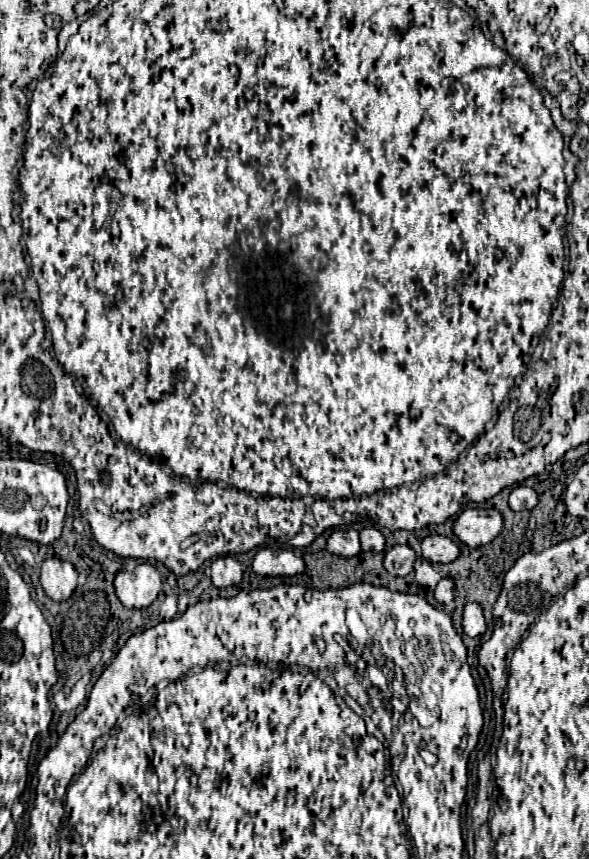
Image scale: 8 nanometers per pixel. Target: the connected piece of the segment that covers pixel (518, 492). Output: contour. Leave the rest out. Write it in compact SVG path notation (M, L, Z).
M516 486L508 498L508 504L512 510L522 512L522 510L530 510L538 504L538 494L534 488L530 486Z

